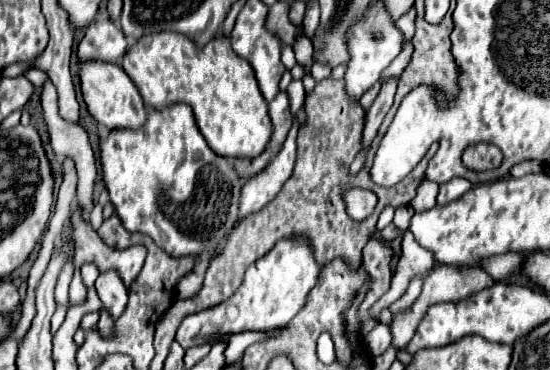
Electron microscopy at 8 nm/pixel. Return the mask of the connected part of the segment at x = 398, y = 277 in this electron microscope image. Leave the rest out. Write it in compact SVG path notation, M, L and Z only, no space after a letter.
M407 230L401 242L401 258L397 264L391 288L379 302L375 302L375 308L371 308L371 316L379 320L381 310L389 308L395 300L399 300L405 294L409 280L413 276L425 276L433 268L433 264L435 264L435 256L431 256L431 252L427 252L427 248L423 248L415 240L415 236L411 236L411 232Z

